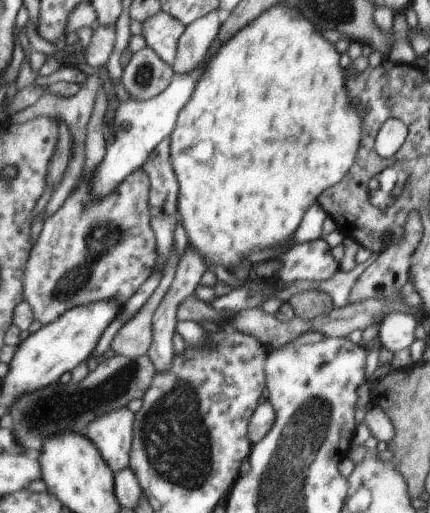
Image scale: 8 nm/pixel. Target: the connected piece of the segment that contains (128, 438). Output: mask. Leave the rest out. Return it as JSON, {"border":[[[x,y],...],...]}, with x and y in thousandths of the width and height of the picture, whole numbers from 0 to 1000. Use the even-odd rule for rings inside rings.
{"border":[[[298,793],[247,803],[207,825],[200,848],[223,862],[267,922],[302,910],[314,854],[314,809]]]}

